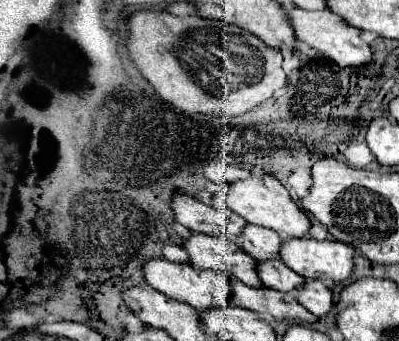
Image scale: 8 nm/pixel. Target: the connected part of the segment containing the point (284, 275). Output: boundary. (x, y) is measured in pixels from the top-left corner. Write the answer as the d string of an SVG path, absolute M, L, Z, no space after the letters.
M268 259L268 261L258 261L256 265L256 273L260 277L260 281L272 289L280 289L284 293L294 291L296 285L304 283L304 277L300 277L298 273L294 273L292 269L288 269L282 261L278 259Z

